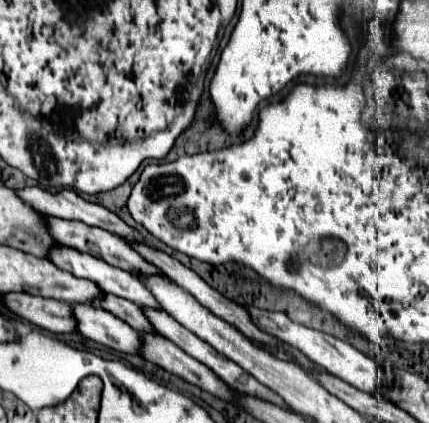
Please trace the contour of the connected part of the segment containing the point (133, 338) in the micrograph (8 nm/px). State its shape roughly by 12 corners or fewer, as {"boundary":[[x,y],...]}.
{"boundary":[[73,304],[77,332],[137,354],[139,334],[93,304]]}

